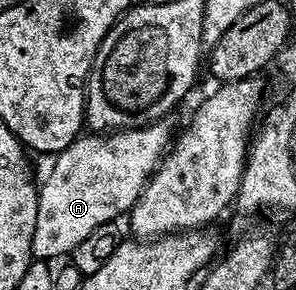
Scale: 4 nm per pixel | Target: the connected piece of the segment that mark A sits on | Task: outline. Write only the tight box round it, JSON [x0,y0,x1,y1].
[31,117,175,261]

